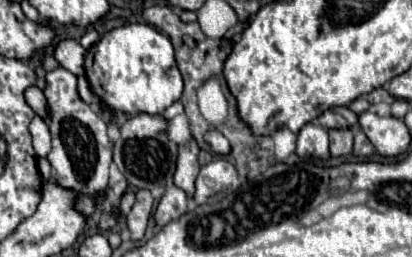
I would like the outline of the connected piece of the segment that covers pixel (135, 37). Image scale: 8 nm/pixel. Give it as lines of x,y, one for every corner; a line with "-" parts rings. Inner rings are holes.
136,23
136,25
124,25
124,27
116,27
108,31
96,45
88,49
84,69
86,69
86,77
96,97
118,113
130,113
130,115
162,113
182,95
182,75
176,67
174,49
170,45
170,39
150,25

